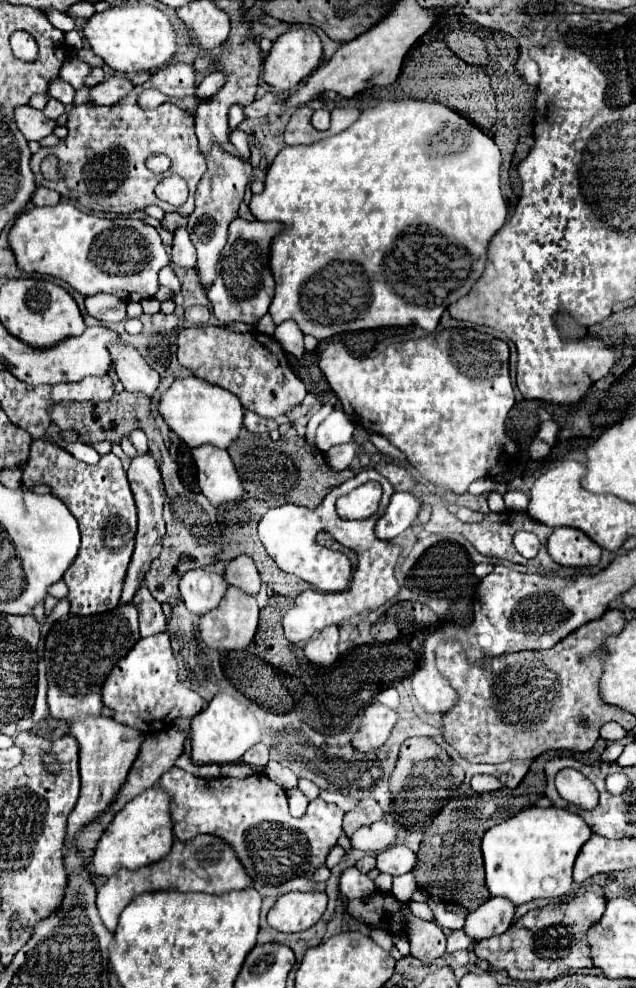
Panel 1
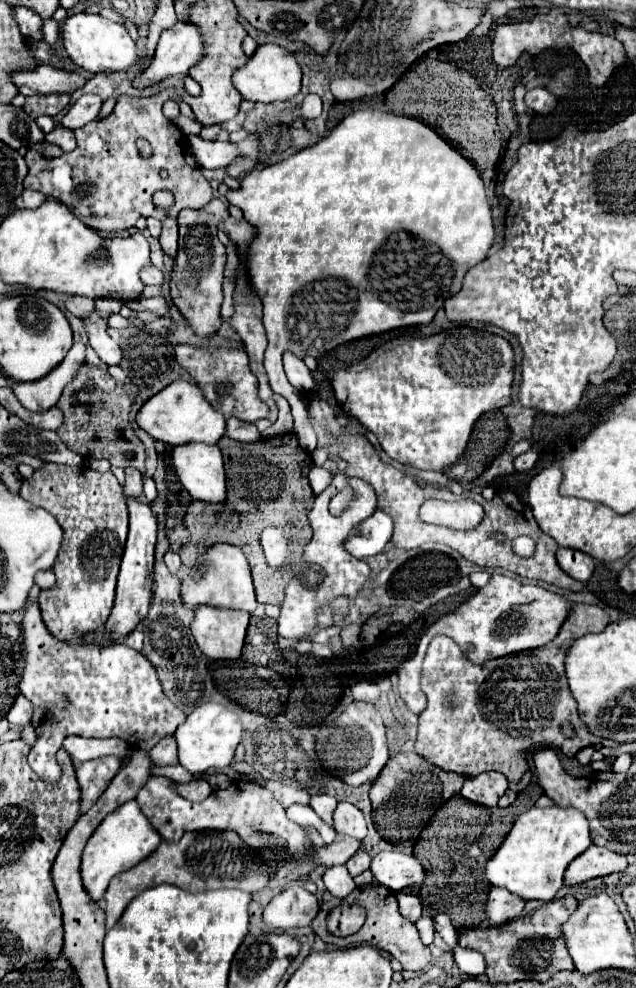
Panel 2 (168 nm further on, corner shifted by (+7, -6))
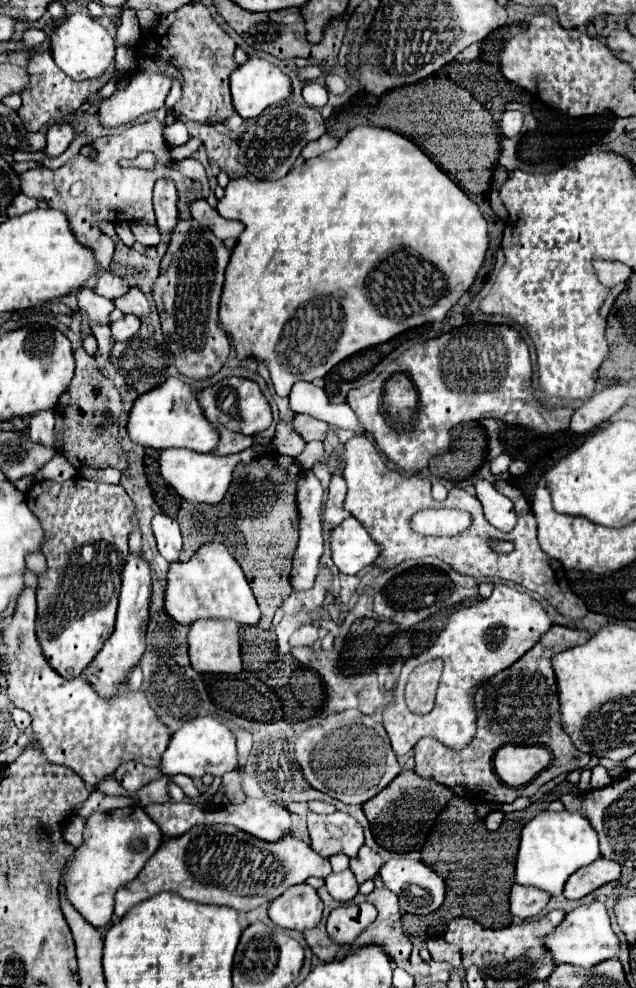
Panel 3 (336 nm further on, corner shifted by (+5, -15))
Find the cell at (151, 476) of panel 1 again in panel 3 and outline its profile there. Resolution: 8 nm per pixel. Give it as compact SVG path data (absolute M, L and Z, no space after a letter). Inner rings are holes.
M130 552L128 562L122 572L116 628L114 628L112 636L106 640L106 644L102 646L102 650L96 654L96 658L84 670L84 678L90 680L90 684L96 688L96 692L100 696L112 696L116 684L128 678L130 670L140 662L140 658L144 654L146 628L148 628L148 620L150 620L150 588L152 588L150 564L144 560L142 554Z

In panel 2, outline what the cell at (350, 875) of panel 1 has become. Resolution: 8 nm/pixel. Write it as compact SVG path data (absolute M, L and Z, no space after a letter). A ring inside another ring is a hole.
M334 865L334 867L328 867L326 873L324 873L324 885L326 889L338 897L338 899L344 899L348 893L352 893L352 889L356 887L354 879L350 877L346 865Z

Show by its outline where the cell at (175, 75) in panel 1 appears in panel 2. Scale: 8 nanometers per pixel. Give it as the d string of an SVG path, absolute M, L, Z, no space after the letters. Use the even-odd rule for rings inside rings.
M166 89L166 91L158 93L158 95L142 97L142 99L122 97L116 103L114 111L106 119L92 121L86 127L80 127L80 129L74 131L76 141L78 141L78 147L72 153L64 153L64 155L60 155L56 159L46 161L40 153L36 153L34 149L28 149L28 153L26 153L28 175L24 179L24 187L26 189L42 191L44 195L62 201L64 205L68 205L68 209L86 227L92 227L94 231L106 231L106 233L134 227L134 223L140 217L164 219L164 217L172 215L172 219L176 219L182 209L200 209L200 207L204 207L212 199L212 187L202 177L202 169L198 167L196 159L190 153L186 135L172 121L168 121L162 115L162 103L166 99L170 99L172 95L174 95L174 89ZM138 137L150 139L150 145L152 145L152 151L154 151L154 155L150 159L142 159L138 155L138 149L136 149L136 139ZM162 169L168 171L168 177L166 179L160 177L160 171ZM156 191L170 191L174 195L174 205L168 211L154 205L152 197L154 197Z

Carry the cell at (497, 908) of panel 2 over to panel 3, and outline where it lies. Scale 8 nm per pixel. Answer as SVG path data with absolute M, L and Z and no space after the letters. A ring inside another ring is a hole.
M514 886L510 890L510 914L512 918L520 918L520 920L534 918L540 910L544 910L548 900L550 896L538 888Z

